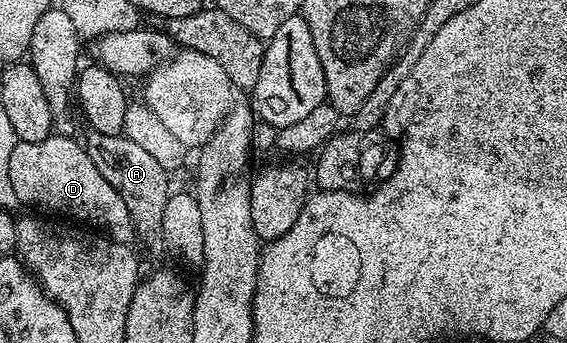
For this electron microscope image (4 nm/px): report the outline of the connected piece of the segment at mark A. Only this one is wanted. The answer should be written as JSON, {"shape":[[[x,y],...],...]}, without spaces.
{"shape":[[[92,129],[85,131],[84,145],[88,156],[92,156],[92,164],[100,171],[100,176],[116,188],[120,200],[124,200],[124,208],[128,208],[128,216],[132,216],[132,224],[137,241],[143,242],[152,253],[163,253],[166,250],[162,239],[161,225],[163,223],[164,206],[171,193],[171,175],[160,166],[159,161],[140,148],[135,141],[126,138],[124,133],[116,136],[104,136]]]}

